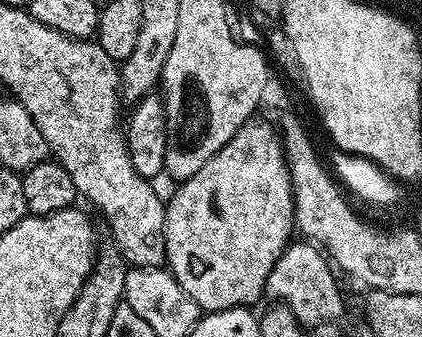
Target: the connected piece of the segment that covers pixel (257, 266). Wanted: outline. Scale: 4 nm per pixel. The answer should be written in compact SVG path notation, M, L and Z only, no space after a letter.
M250 120L243 123L227 145L219 148L219 152L215 152L215 156L211 156L211 160L207 160L207 164L203 164L203 168L199 168L199 172L195 172L195 176L184 179L178 185L181 187L170 198L167 198L165 207L165 260L167 269L179 284L179 288L183 288L183 292L187 292L187 296L191 300L195 300L195 304L205 312L230 310L236 306L249 308L254 305L252 302L257 302L260 298L263 298L267 276L271 276L271 268L275 268L275 260L279 260L279 256L289 245L291 241L289 233L294 233L295 230L293 221L293 187L289 181L289 163L283 153L282 139L274 127L272 130L267 123L257 121Z

